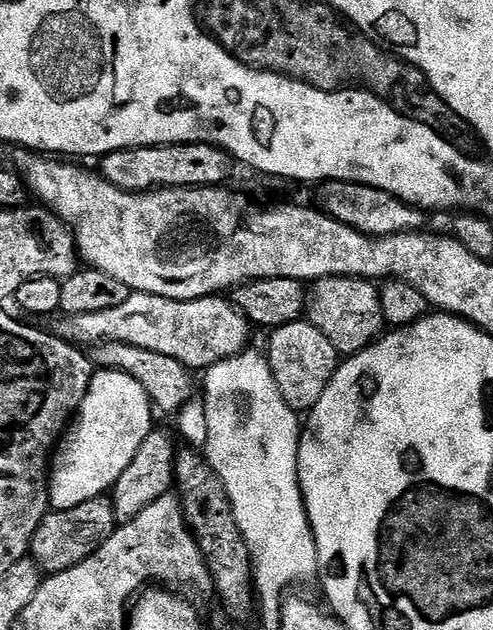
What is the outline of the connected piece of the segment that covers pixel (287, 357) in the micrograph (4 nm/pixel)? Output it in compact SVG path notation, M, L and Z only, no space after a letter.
M305 318L272 329L268 336L267 359L279 386L279 394L283 394L287 406L291 406L299 414L308 413L315 402L319 402L323 390L327 390L339 363L339 353L331 344L331 338L327 338L323 330L319 330Z

